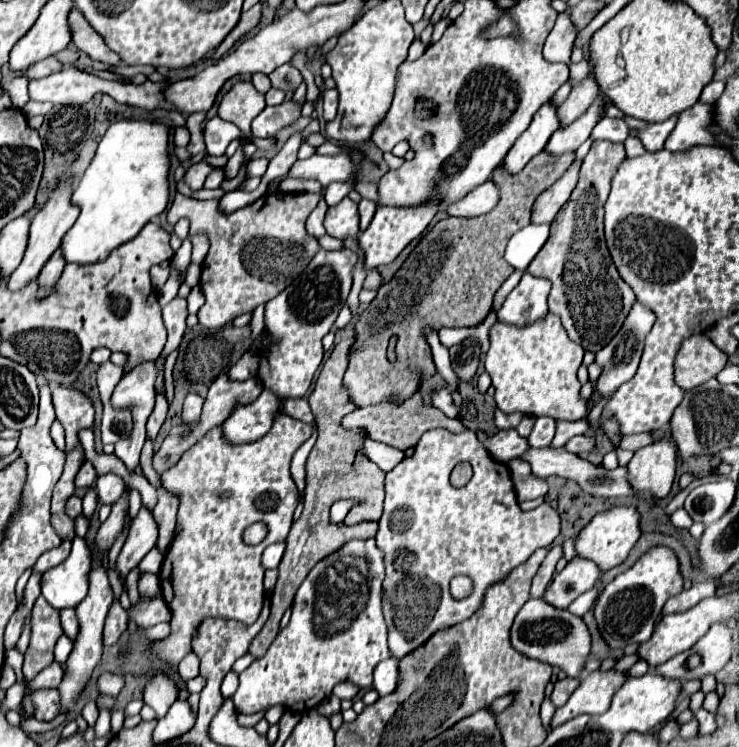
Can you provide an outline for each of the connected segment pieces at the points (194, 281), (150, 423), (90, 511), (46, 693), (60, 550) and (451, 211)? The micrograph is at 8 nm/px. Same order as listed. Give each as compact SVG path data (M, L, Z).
M191 263L188 266L188 269L186 272L185 283L192 288L199 284L200 276L201 276L201 266L195 263Z
M156 395L156 407L154 407L152 415L146 421L146 439L150 439L150 441L156 439L158 431L160 431L160 427L164 423L164 419L166 419L166 413L168 413L168 401L166 401L166 397L164 395Z
M88 489L86 497L84 497L84 509L82 509L82 515L90 521L90 519L92 519L92 515L94 515L94 511L96 511L96 507L98 507L96 491L94 491L94 489Z
M42 689L34 691L34 705L36 705L36 717L40 721L52 721L60 715L62 703L60 703L60 693L58 689Z
M62 541L61 545L43 553L33 567L34 572L44 573L65 561L70 554L72 542Z
M488 179L474 191L466 193L466 197L446 205L446 213L452 217L478 217L494 209L496 203L498 203L498 187Z

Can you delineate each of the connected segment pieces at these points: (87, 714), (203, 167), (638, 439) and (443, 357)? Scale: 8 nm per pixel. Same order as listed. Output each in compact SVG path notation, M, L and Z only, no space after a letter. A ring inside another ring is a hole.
M92 701L87 702L83 707L81 714L88 723L88 726L94 726L99 716L96 703Z
M200 161L200 163L194 163L188 171L186 171L186 177L184 181L188 183L188 187L192 191L200 191L204 187L204 181L208 177L208 173L212 171L212 165L208 165L206 161Z
M648 433L635 435L622 435L619 447L624 450L637 451L653 442L653 438Z
M427 329L425 331L425 336L431 348L437 373L445 380L447 385L453 391L456 391L458 377L452 369L448 348L441 344L436 331Z

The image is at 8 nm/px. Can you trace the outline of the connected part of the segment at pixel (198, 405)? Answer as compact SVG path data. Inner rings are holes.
M188 393L186 395L184 409L182 409L182 419L184 419L186 427L192 427L200 419L202 405L204 405L204 399L200 395L196 395L196 393Z

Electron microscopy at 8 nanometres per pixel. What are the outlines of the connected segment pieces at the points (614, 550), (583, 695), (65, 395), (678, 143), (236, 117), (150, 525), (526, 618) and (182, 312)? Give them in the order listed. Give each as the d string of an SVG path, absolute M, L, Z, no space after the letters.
M614 507L614 509L606 511L606 513L598 513L580 531L580 535L574 541L574 549L576 549L578 557L598 563L598 569L602 573L606 573L612 567L620 565L628 557L628 553L634 547L634 543L638 541L638 537L640 537L640 527L638 527L638 513L636 513L636 509L634 507Z
M594 671L590 673L580 687L572 693L568 703L560 709L556 709L550 727L558 727L582 713L588 715L600 715L610 707L612 695L622 687L626 681L626 673L618 671Z
M54 387L52 389L52 403L54 403L56 419L66 429L66 449L72 449L80 443L78 431L86 429L86 427L92 429L92 425L94 425L92 401L76 389Z
M698 101L694 107L678 115L678 123L664 143L668 151L688 151L696 145L722 145L716 141L710 127L714 125L714 105Z
M236 83L220 103L218 117L238 125L244 133L250 133L252 119L266 107L264 95L254 89L252 83Z
M140 509L138 517L134 519L132 527L130 527L130 535L116 559L116 571L120 573L122 579L126 579L126 575L140 565L140 561L146 557L146 553L156 545L158 539L158 527L156 521L152 517L152 513L148 509Z
M542 597L528 599L526 605L518 611L514 625L510 629L510 643L518 653L530 659L538 659L552 667L564 669L568 677L580 677L584 661L590 653L590 633L584 621L572 615L570 611L562 611L544 603Z
M174 297L166 307L164 307L164 325L168 329L168 343L164 347L164 353L168 355L170 351L178 349L182 335L186 331L186 299L184 297Z

